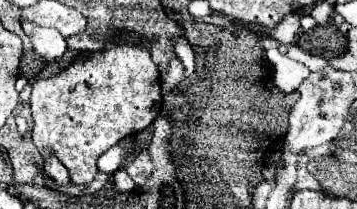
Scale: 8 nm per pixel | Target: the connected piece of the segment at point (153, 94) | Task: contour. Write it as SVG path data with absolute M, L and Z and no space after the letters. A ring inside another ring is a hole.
M114 44L108 50L100 52L82 52L66 70L60 74L34 82L32 98L32 116L34 116L34 144L40 150L42 158L56 154L58 160L68 168L70 180L74 184L90 184L98 172L96 160L118 140L128 134L136 134L150 126L162 108L162 90L160 90L160 72L152 60L148 48L140 44Z

